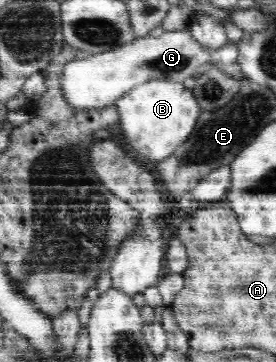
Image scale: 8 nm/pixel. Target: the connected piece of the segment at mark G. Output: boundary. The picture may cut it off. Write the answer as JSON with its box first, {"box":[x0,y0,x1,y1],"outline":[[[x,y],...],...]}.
{"box":[61,31,214,111],"outline":[[[187,31],[162,32],[159,36],[146,36],[126,45],[107,50],[107,53],[75,59],[65,63],[61,87],[68,105],[74,111],[91,111],[109,107],[136,87],[153,80],[170,80],[183,84],[195,71],[209,63],[214,51],[205,52]]]}

